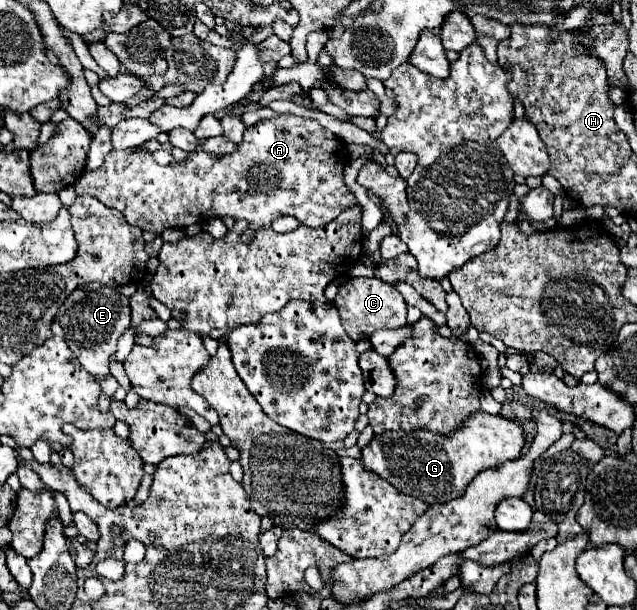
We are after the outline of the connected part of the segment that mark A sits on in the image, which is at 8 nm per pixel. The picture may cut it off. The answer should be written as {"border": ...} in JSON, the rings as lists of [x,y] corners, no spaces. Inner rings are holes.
{"border":[[[278,115],[274,119],[260,121],[252,129],[246,129],[244,141],[238,145],[238,151],[220,157],[206,151],[194,151],[190,153],[188,161],[160,167],[158,163],[154,163],[152,155],[142,151],[140,147],[136,147],[134,151],[112,149],[100,169],[82,173],[78,183],[74,183],[74,191],[78,195],[98,197],[104,205],[122,211],[130,225],[144,231],[154,231],[156,235],[160,235],[168,227],[184,229],[192,223],[200,223],[204,219],[220,219],[224,215],[234,217],[236,221],[248,221],[250,229],[270,227],[272,221],[280,215],[292,215],[308,227],[324,227],[344,209],[356,205],[354,193],[344,185],[346,163],[346,143],[324,129],[318,121],[296,115]]]}

